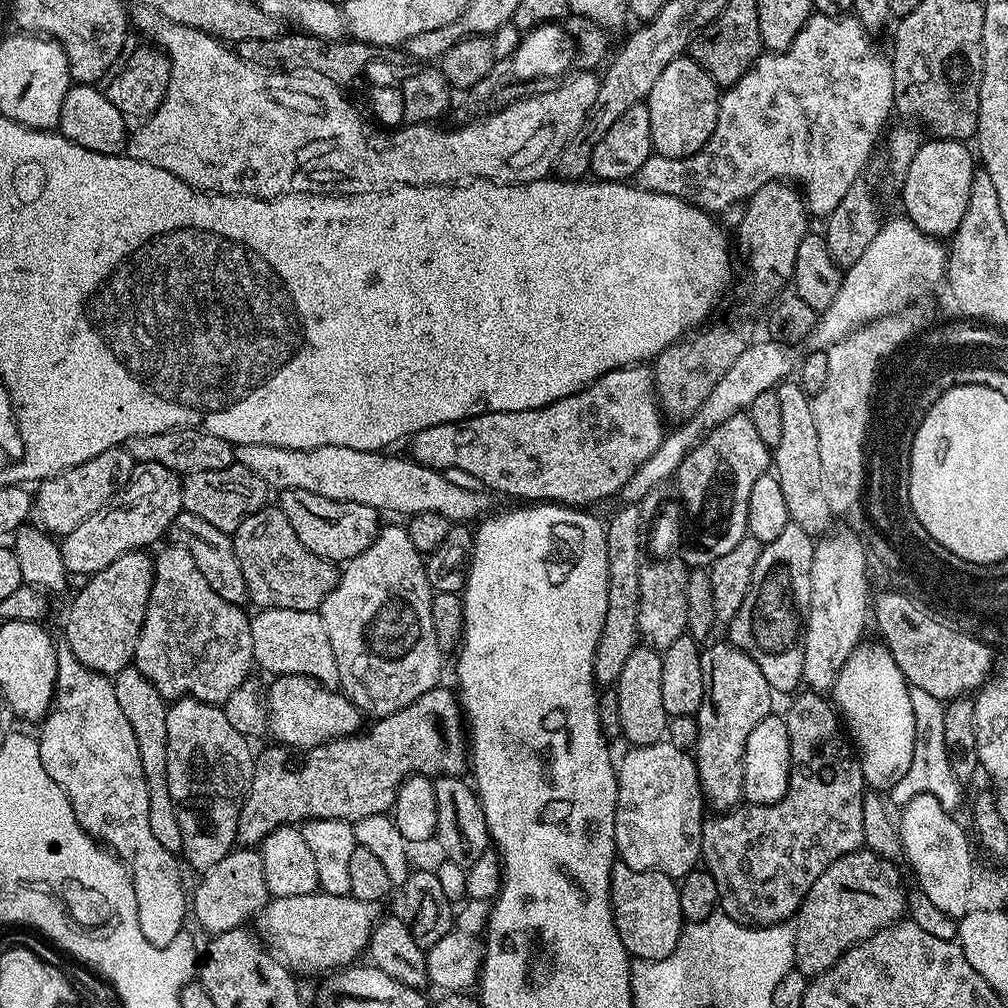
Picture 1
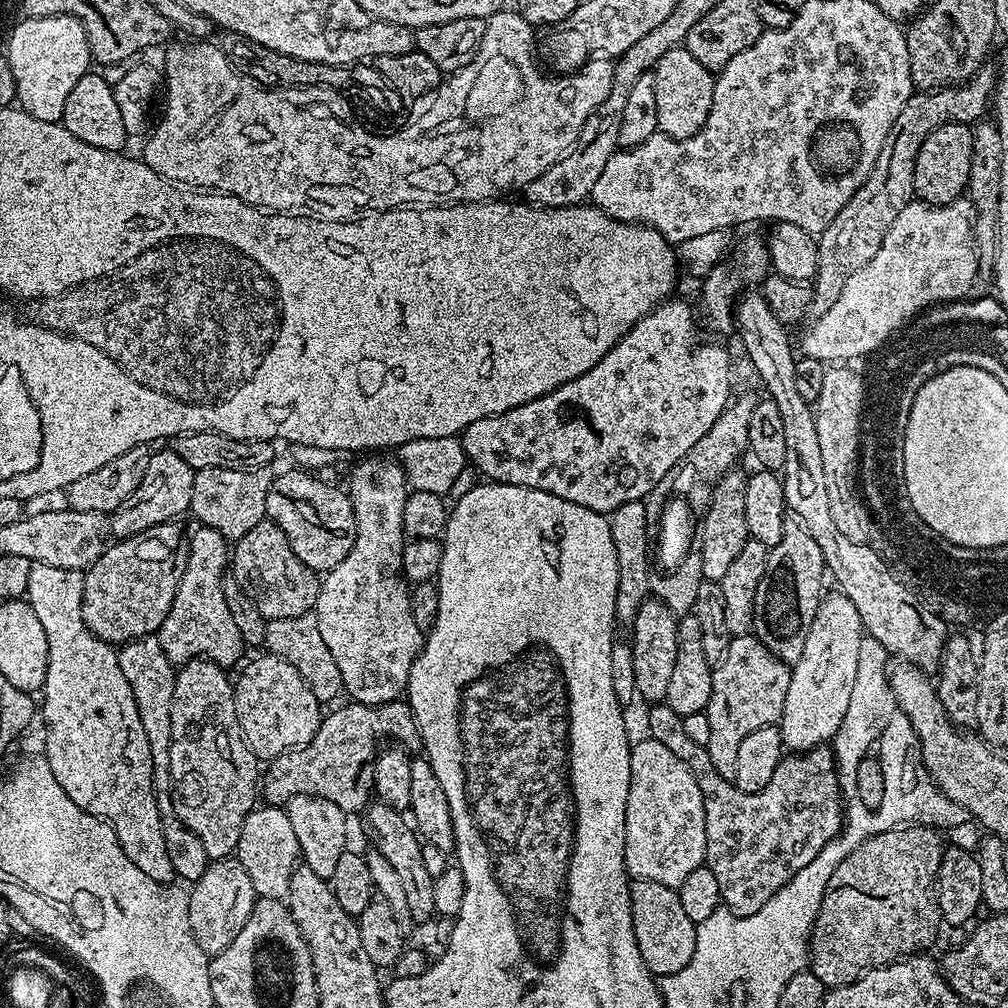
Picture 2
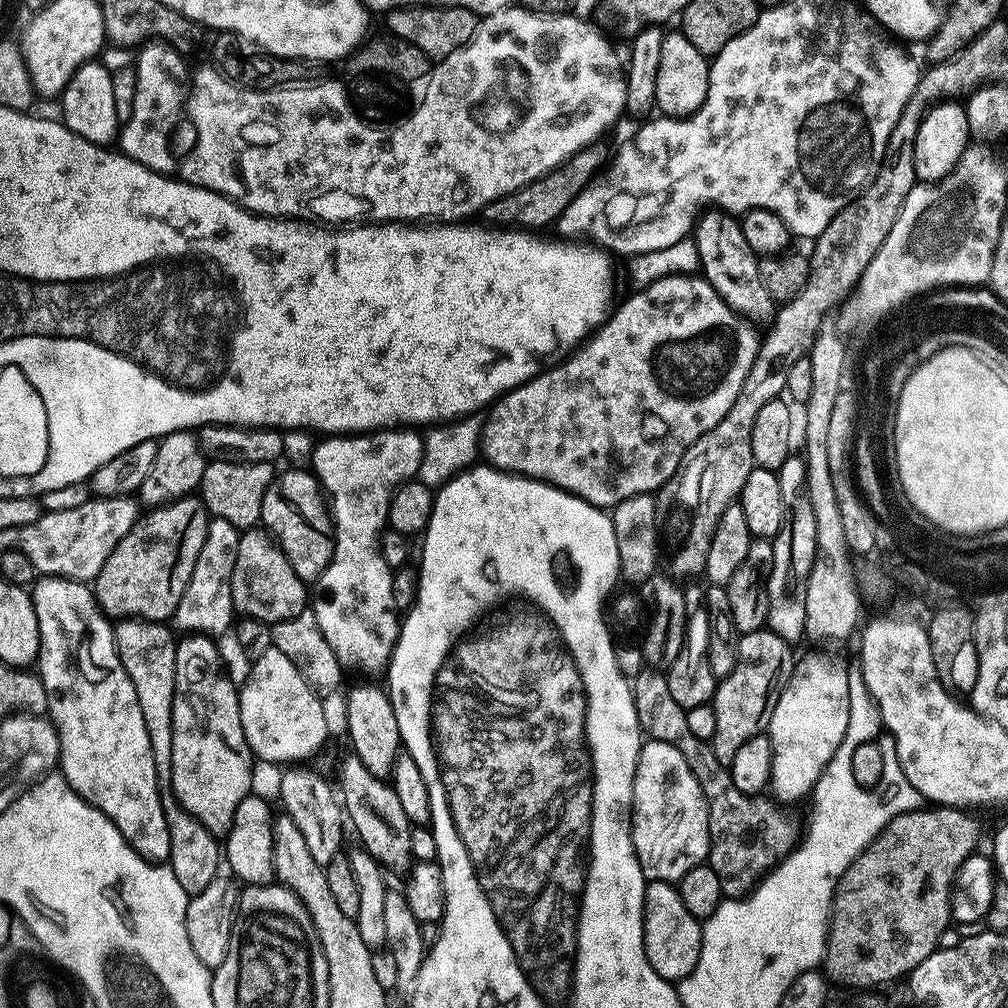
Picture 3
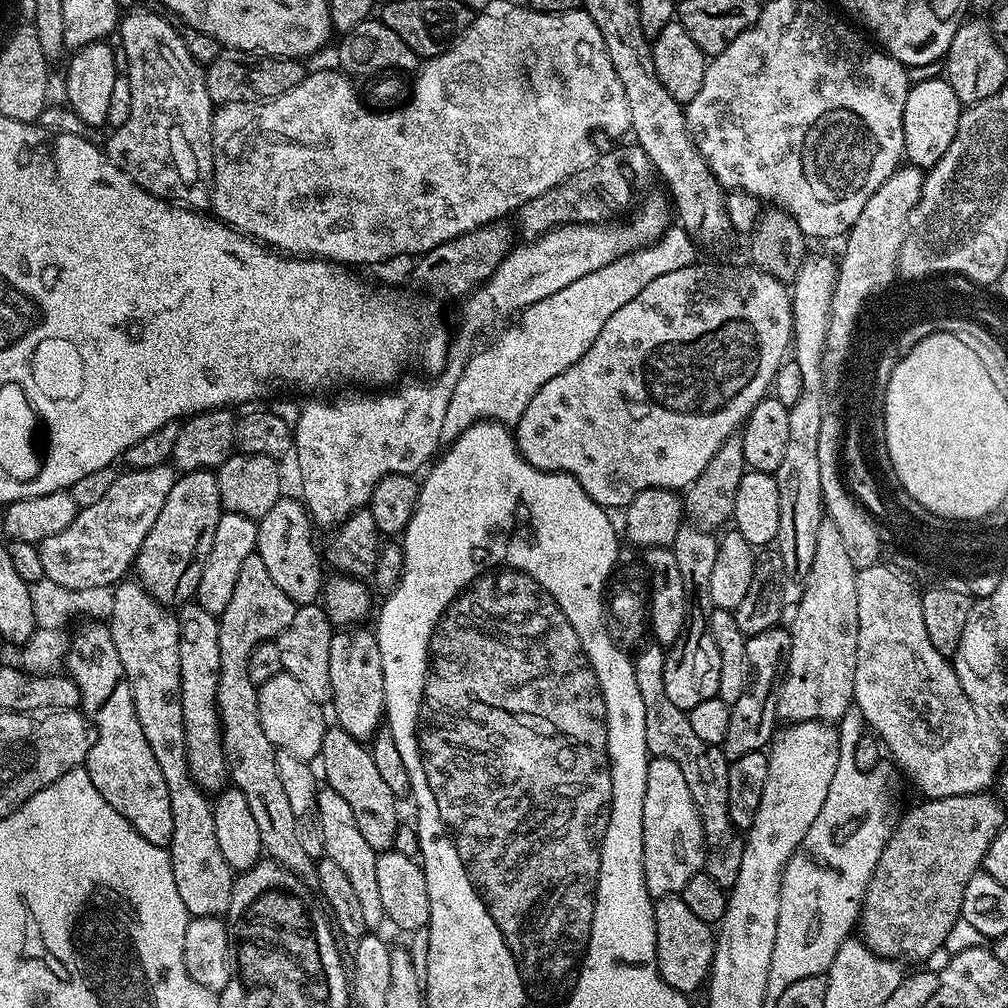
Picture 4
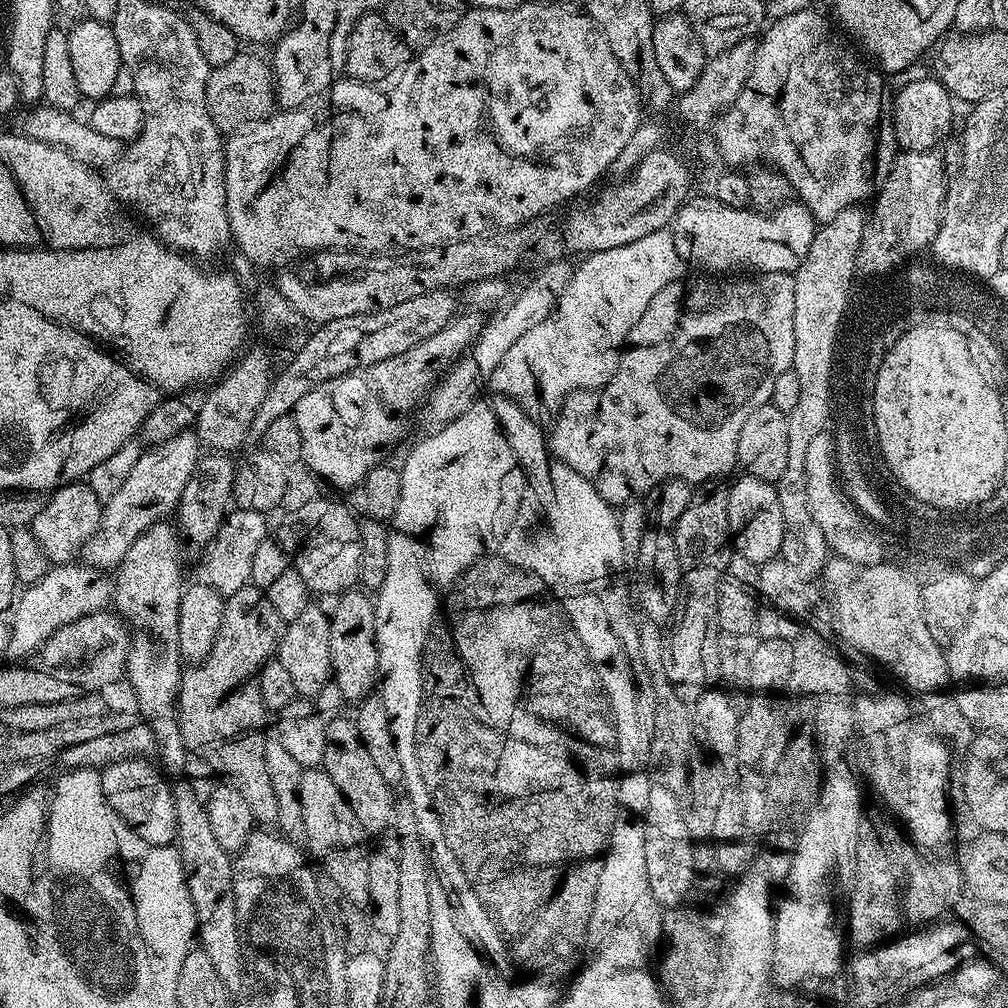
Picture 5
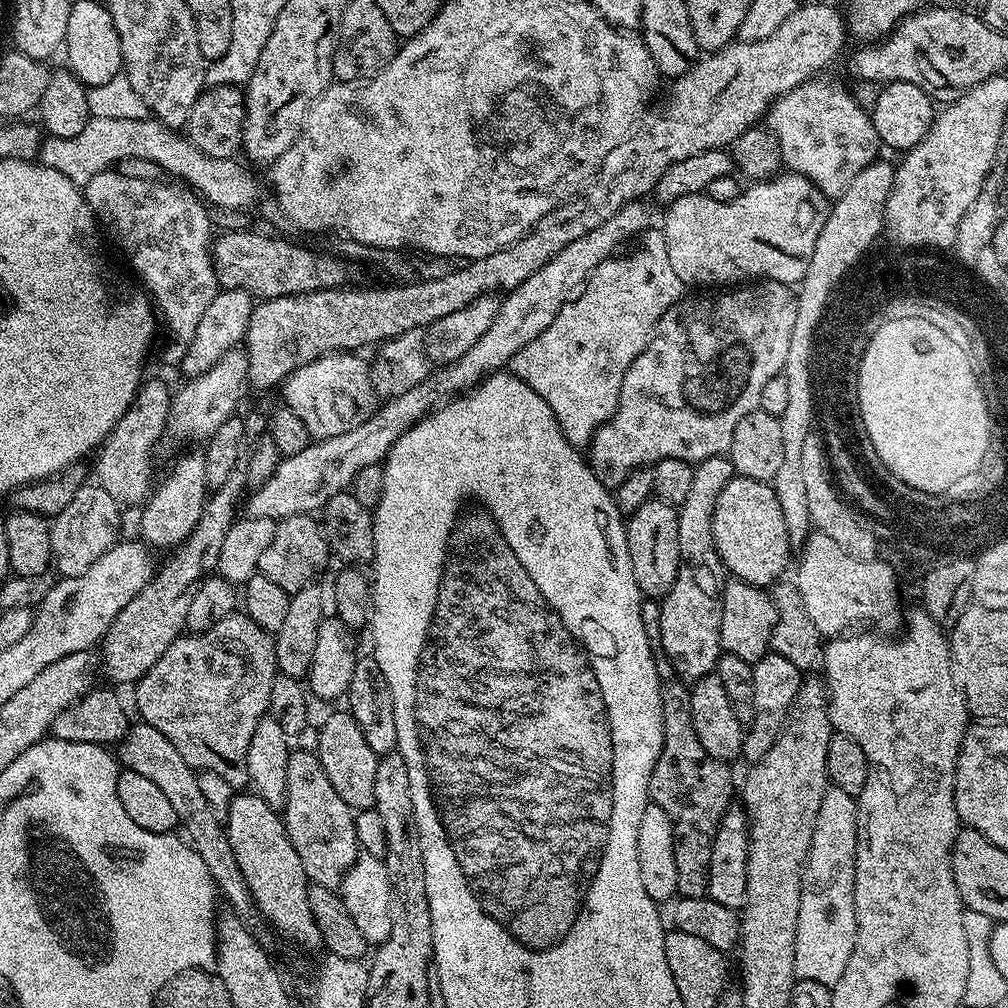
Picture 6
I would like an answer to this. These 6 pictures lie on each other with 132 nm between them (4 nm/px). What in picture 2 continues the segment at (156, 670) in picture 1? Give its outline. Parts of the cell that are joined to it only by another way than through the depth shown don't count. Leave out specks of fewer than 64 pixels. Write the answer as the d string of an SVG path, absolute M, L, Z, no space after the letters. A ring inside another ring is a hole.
M203 526L191 529L186 570L178 582L178 594L174 594L170 614L166 614L166 622L162 622L158 633L162 650L166 650L166 658L174 666L201 659L228 670L231 664L241 663L240 655L246 652L246 645L226 606L226 594L222 594L229 564L230 544L218 530Z

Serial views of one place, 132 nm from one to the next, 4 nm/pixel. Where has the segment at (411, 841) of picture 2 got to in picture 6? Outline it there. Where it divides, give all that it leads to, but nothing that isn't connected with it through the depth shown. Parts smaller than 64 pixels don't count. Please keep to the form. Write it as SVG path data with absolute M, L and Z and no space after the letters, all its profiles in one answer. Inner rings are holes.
M340 710L330 713L324 725L319 725L318 731L315 754L322 762L322 770L326 770L334 790L338 790L338 795L342 797L342 802L354 810L375 808L374 774L378 770L378 757L374 750L370 750L358 722L354 722L348 711Z

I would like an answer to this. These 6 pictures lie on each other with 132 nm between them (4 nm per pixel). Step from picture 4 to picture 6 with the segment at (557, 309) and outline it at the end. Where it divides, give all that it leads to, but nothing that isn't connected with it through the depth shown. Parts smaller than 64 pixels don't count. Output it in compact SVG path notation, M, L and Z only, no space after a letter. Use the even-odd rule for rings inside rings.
M633 251L629 257L620 255L603 260L593 270L577 300L567 304L558 318L554 318L554 322L534 338L534 342L526 342L526 346L514 354L510 365L512 375L526 382L526 386L530 386L530 390L537 392L546 406L554 410L554 418L558 418L562 434L578 450L587 449L599 428L613 418L626 372L651 342L662 317L686 292L686 286L678 274L674 274L674 266L670 266L670 254L637 254Z

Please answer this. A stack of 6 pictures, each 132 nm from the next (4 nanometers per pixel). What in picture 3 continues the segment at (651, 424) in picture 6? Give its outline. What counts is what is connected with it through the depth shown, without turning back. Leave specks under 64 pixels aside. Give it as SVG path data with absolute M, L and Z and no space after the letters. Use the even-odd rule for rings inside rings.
M689 274L687 276L667 276L661 280L656 280L649 284L643 290L636 290L631 293L633 296L629 300L624 300L617 306L616 310L608 316L597 327L596 331L589 335L588 339L583 341L565 359L555 366L548 366L541 371L540 375L532 380L527 380L525 384L519 384L511 392L499 397L495 401L496 409L492 412L492 418L482 428L482 456L484 456L489 465L493 468L499 468L501 472L510 472L517 476L529 476L531 480L541 480L544 484L553 484L555 488L561 488L571 496L582 498L587 504L593 504L595 508L611 510L615 508L618 502L625 501L626 498L637 496L640 493L652 492L652 484L648 476L648 466L640 466L640 460L632 460L638 454L642 456L642 434L640 434L640 424L642 418L646 416L644 412L656 408L664 408L668 404L668 432L680 440L690 440L695 444L696 439L705 436L710 429L718 426L722 418L726 418L726 410L734 406L734 398L738 398L738 390L742 390L742 382L746 382L746 374L750 374L750 366L754 366L754 358L760 349L761 333L756 333L753 321L750 321L744 315L736 312L724 299L710 286L710 282L704 279L700 274Z

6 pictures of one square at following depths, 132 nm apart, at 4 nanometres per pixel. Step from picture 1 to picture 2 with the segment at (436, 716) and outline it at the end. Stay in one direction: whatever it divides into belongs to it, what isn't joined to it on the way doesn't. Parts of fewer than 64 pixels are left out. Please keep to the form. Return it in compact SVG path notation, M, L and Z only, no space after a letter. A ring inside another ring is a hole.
M401 698L392 700L389 704L357 704L347 702L341 708L336 708L332 713L325 715L321 719L314 734L308 744L300 748L290 749L278 757L274 757L267 765L266 771L262 776L262 796L269 805L287 805L290 798L298 794L310 794L318 798L324 798L326 802L334 802L345 814L363 813L367 809L374 796L374 770L376 769L376 757L378 749L381 747L380 740L384 742L395 742L400 746L416 744L418 733L416 730L416 717L412 715L412 708L408 705L407 699Z

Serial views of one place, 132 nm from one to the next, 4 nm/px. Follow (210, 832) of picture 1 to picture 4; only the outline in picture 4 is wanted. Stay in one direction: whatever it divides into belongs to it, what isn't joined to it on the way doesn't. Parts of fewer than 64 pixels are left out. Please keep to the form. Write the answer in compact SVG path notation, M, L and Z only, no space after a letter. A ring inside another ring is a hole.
M195 602L179 605L176 621L180 627L178 630L178 666L182 674L182 722L186 726L188 769L194 782L205 794L219 794L230 784L228 763L226 762L222 730L220 729L220 711L216 705L218 678L220 677L220 655L218 654L218 626L220 622L217 613L208 612Z

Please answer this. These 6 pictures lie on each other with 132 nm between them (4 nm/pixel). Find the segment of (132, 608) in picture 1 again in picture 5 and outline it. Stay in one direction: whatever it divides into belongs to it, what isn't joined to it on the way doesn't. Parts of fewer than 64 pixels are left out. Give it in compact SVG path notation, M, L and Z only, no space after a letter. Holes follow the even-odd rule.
M205 451L199 462L194 466L194 474L186 482L186 490L182 490L180 505L174 513L178 531L185 541L188 540L200 550L207 549L212 539L218 534L224 517L230 511L232 504L232 487L236 464L231 455L223 452Z

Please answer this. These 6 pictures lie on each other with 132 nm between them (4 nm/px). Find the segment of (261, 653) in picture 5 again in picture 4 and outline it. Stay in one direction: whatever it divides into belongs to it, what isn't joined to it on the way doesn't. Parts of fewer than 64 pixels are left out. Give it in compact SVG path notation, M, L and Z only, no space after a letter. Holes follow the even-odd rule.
M253 554L242 561L238 570L238 582L226 610L218 614L218 654L220 655L220 677L216 705L220 711L220 729L224 753L228 763L231 783L246 798L254 814L258 834L262 834L262 846L267 859L275 860L290 870L309 886L316 883L316 866L306 854L298 838L298 822L294 822L294 810L286 798L286 789L278 778L277 747L267 738L259 720L258 686L250 682L250 654L254 646L267 640L275 640L286 626L290 626L298 605L270 578L262 558Z

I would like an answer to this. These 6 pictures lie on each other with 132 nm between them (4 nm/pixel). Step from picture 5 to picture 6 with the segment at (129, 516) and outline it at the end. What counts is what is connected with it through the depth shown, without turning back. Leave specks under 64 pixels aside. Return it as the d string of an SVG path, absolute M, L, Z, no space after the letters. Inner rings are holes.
M243 347L231 348L210 370L201 376L193 376L183 381L180 389L175 389L168 421L164 427L164 440L172 448L183 449L192 446L195 440L206 442L222 426L222 422L237 415L236 407L244 396L244 391L250 388L248 383L248 353ZM183 444L188 444L184 445Z

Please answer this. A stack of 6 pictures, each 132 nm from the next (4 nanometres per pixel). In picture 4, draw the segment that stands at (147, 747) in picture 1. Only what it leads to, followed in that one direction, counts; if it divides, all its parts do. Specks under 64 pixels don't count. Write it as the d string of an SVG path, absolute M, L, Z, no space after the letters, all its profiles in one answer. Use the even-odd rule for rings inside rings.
M125 578L119 581L115 585L115 591L114 610L106 623L112 635L114 650L118 650L118 658L122 658L124 676L130 682L134 710L138 714L142 734L146 734L146 742L150 742L150 751L154 753L154 759L162 770L162 778L166 781L166 790L170 790L170 815L174 817L174 838L170 845L174 882L178 885L178 894L189 917L223 917L230 906L234 873L226 858L222 858L222 850L218 850L218 837L214 835L213 801L194 782L188 769L186 726L182 722L182 674L178 666L180 627L176 621L177 613L166 605L159 604L135 579Z

